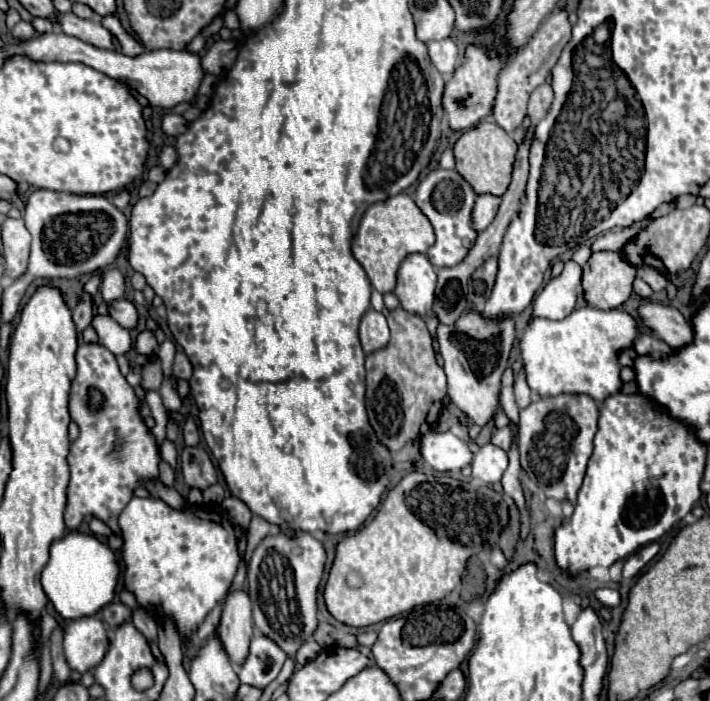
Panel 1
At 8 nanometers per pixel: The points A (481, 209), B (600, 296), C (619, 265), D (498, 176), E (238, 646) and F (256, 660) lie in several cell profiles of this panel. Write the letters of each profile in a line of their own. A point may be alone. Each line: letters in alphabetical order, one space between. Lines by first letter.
A
B C
D
E
F

